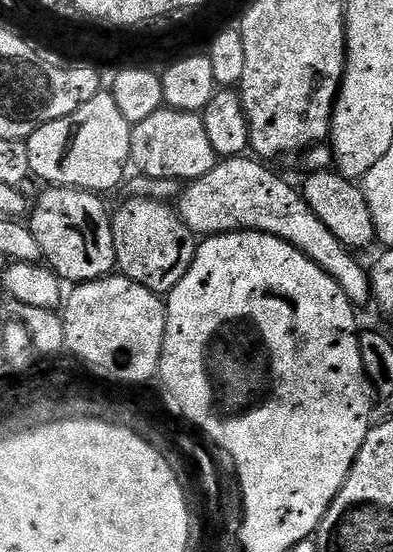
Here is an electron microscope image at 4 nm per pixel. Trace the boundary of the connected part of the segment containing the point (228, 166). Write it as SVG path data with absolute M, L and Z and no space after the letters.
M250 156L219 161L218 165L212 168L212 172L208 172L208 176L200 176L183 189L176 201L178 215L196 236L230 234L234 230L255 230L292 244L300 252L304 252L308 260L328 272L328 276L332 276L332 280L340 284L344 296L348 296L348 300L353 302L355 307L362 308L362 305L369 303L372 298L367 267L362 267L354 259L357 257L350 247L336 240L328 224L324 224L324 220L320 220L320 216L316 216L316 212L308 208L299 187L289 186L280 175L273 174L266 166L269 165Z

